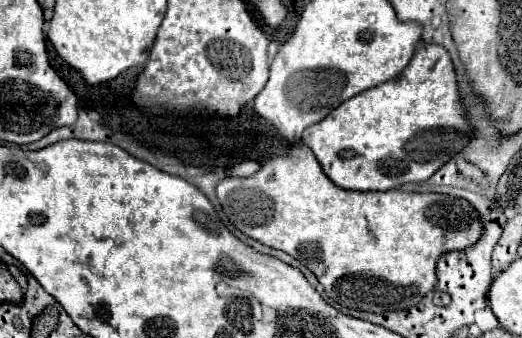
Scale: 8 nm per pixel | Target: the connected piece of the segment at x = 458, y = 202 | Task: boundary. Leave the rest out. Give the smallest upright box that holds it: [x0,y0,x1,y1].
[216,143,484,313]

